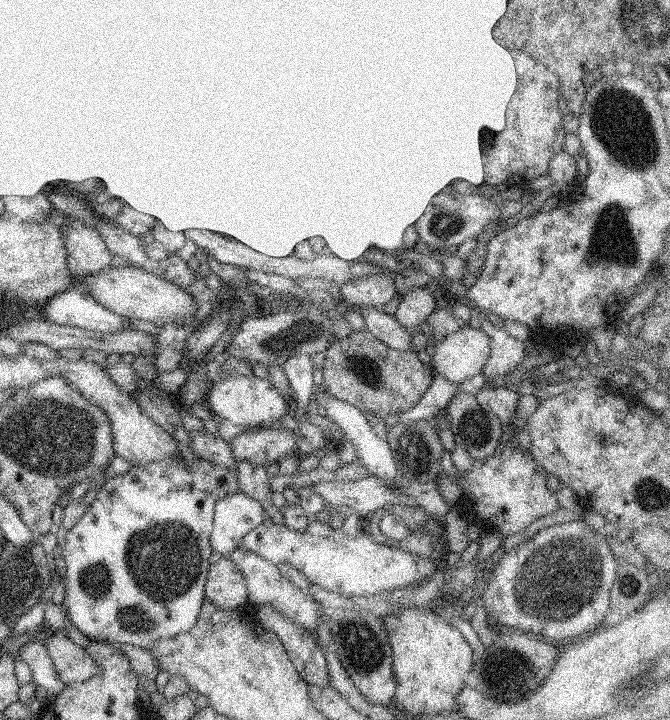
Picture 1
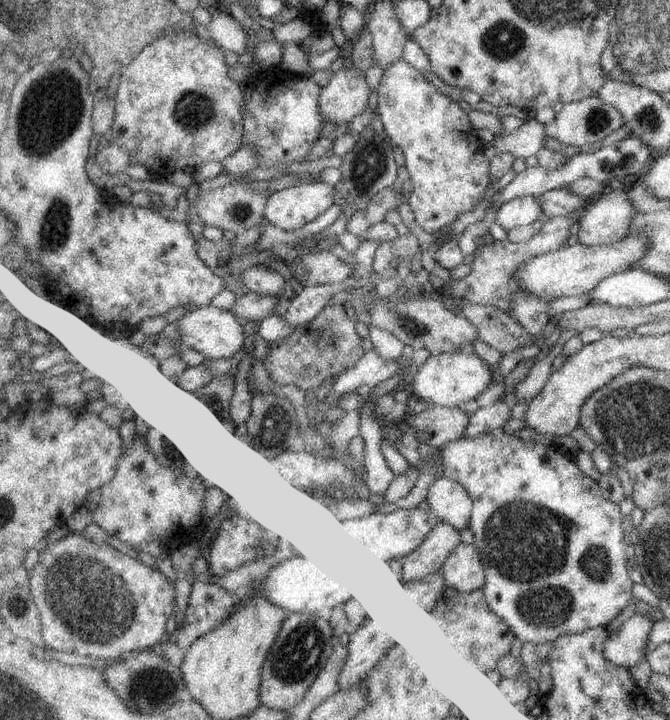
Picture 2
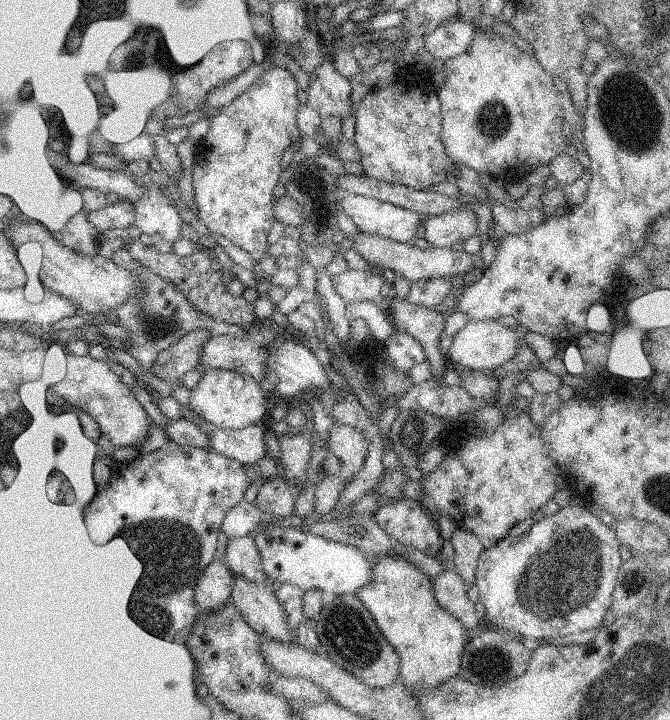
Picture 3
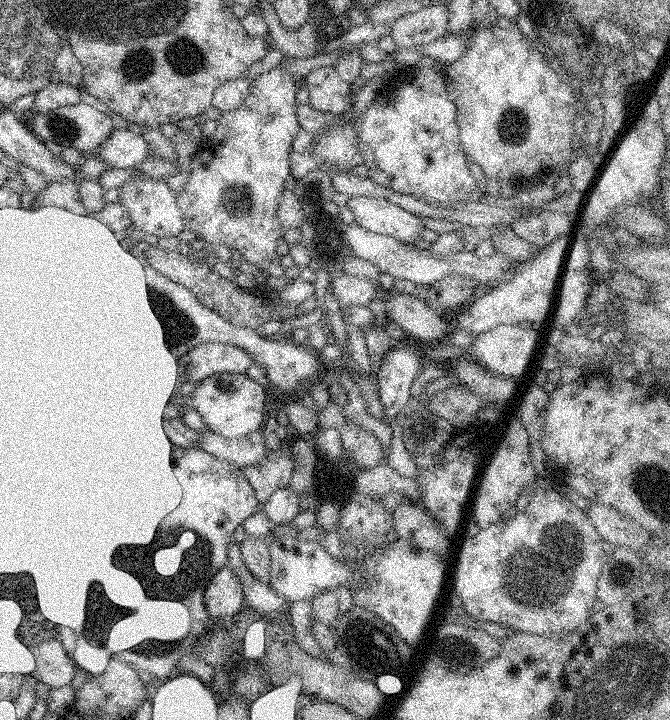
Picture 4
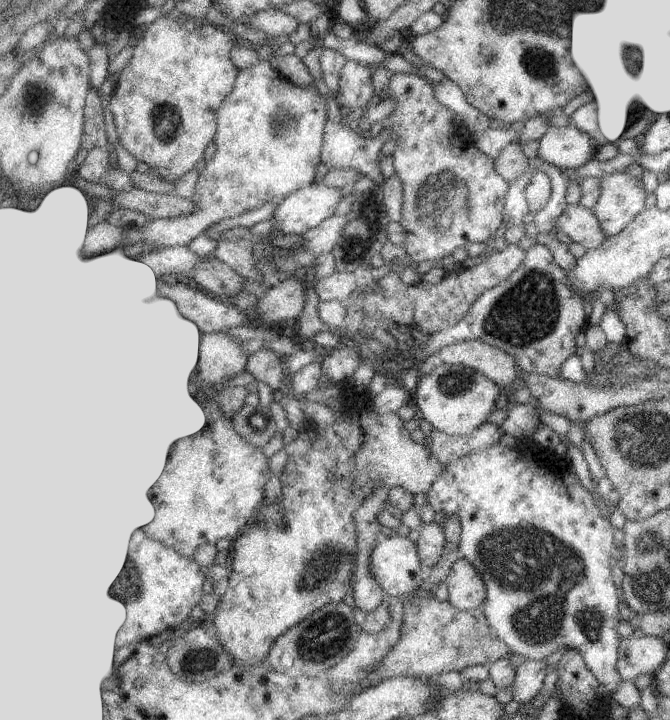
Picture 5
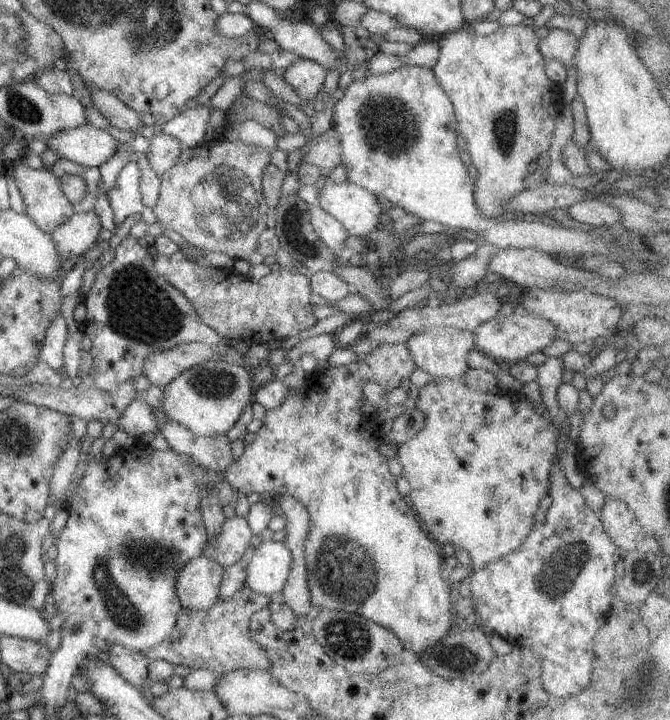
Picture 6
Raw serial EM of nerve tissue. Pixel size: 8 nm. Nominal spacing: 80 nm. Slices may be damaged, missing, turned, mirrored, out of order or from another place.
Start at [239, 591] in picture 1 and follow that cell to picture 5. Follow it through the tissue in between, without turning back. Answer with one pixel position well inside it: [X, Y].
[466, 586]

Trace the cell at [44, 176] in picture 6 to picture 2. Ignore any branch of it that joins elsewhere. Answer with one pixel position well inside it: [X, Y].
[606, 221]

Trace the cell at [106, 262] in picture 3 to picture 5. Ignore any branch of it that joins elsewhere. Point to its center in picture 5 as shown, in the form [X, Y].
[655, 234]

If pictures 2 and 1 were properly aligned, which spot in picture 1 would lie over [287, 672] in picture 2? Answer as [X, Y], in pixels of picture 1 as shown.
[368, 657]

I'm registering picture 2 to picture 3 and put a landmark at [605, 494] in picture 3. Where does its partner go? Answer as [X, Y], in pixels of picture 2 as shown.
[45, 515]

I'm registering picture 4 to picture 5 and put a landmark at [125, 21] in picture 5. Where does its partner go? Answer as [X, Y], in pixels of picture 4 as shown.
[558, 27]

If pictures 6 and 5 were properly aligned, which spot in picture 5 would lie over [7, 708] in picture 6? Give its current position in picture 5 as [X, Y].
[662, 708]

